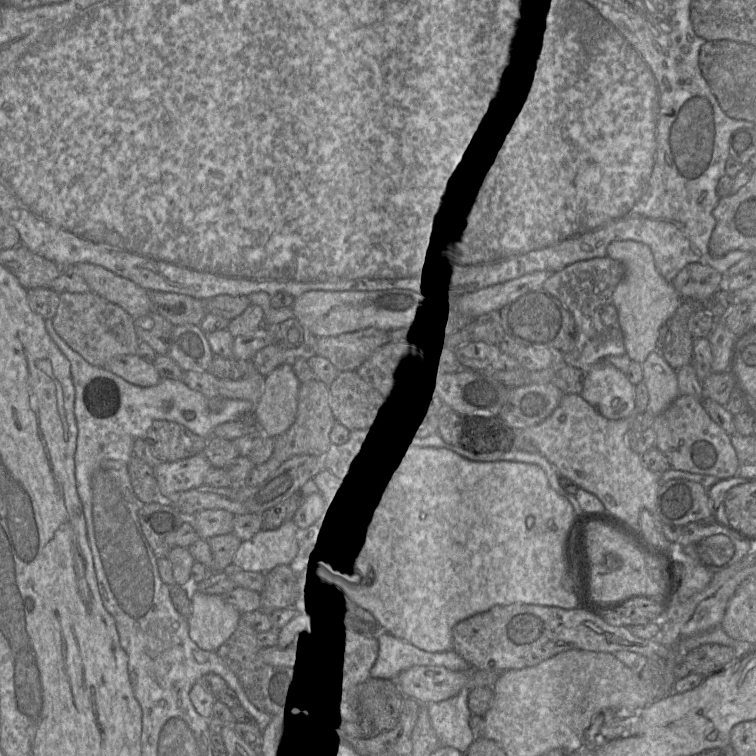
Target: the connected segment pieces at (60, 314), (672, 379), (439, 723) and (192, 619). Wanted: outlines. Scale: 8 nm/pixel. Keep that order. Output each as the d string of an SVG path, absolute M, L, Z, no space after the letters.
M92 291L59 295L59 306L53 317L53 327L88 363L104 367L114 357L136 354L140 340L134 329L134 317L124 309Z
M659 351L649 354L642 363L643 382L649 393L646 412L653 416L663 413L680 395L677 370L673 369Z
M464 687L456 695L425 704L431 724L441 745L448 745L466 753L476 734L469 726L472 712L468 708L470 689Z
M191 588L191 615L188 618L190 639L203 650L216 652L236 631L242 613L221 595L205 594Z

